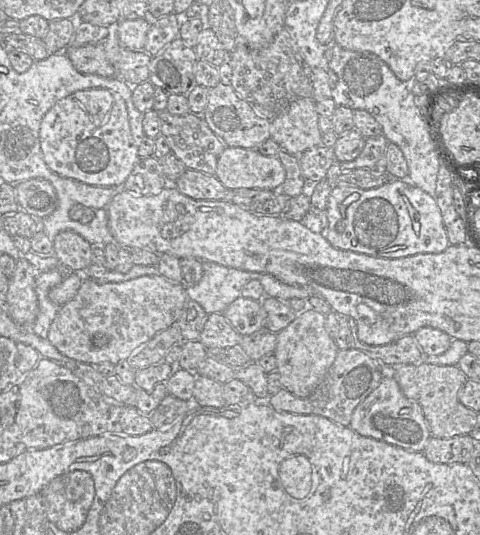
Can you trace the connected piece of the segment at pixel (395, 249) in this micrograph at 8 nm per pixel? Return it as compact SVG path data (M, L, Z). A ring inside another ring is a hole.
M335 161L326 175L327 180L331 183L331 193L326 207L328 228L325 238L333 247L387 259L398 259L417 254L438 254L449 247L441 212L435 199L426 192L408 180L390 180L378 188L369 190L355 186L337 186L336 177L341 173L344 172L340 170L340 163Z

